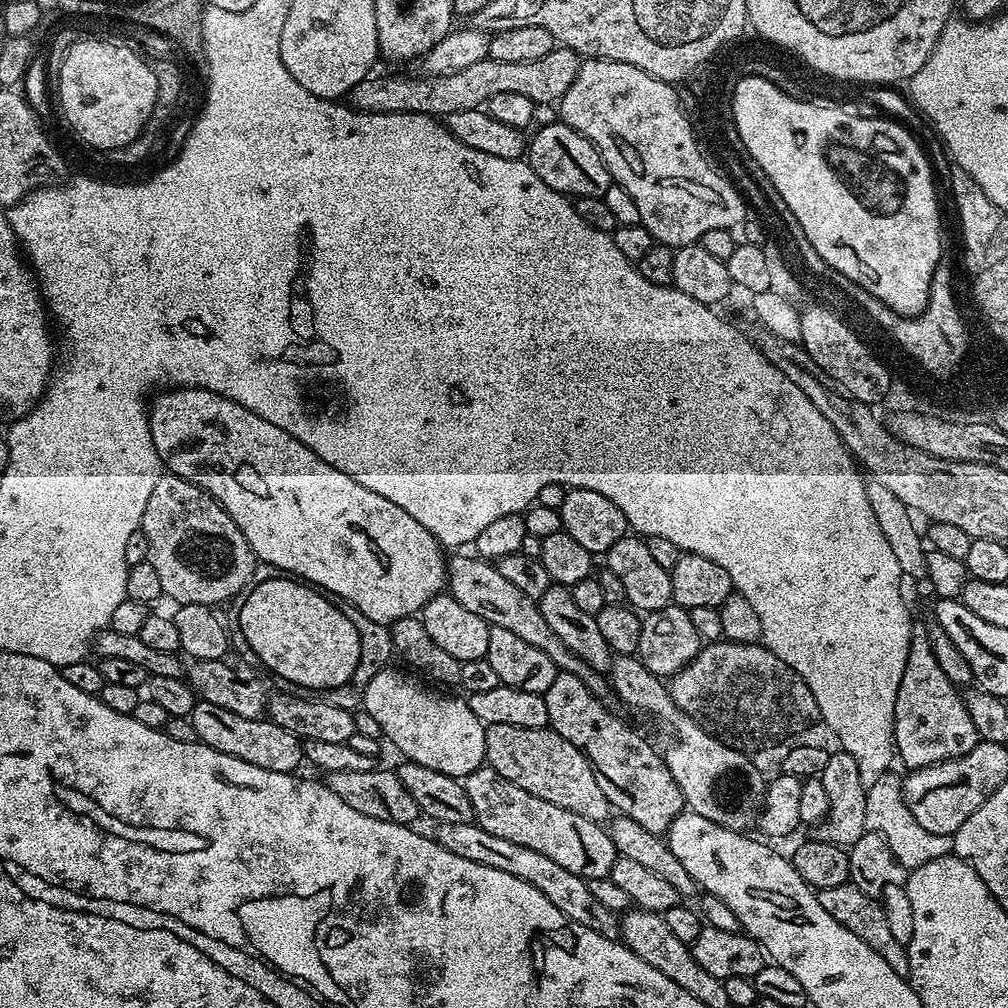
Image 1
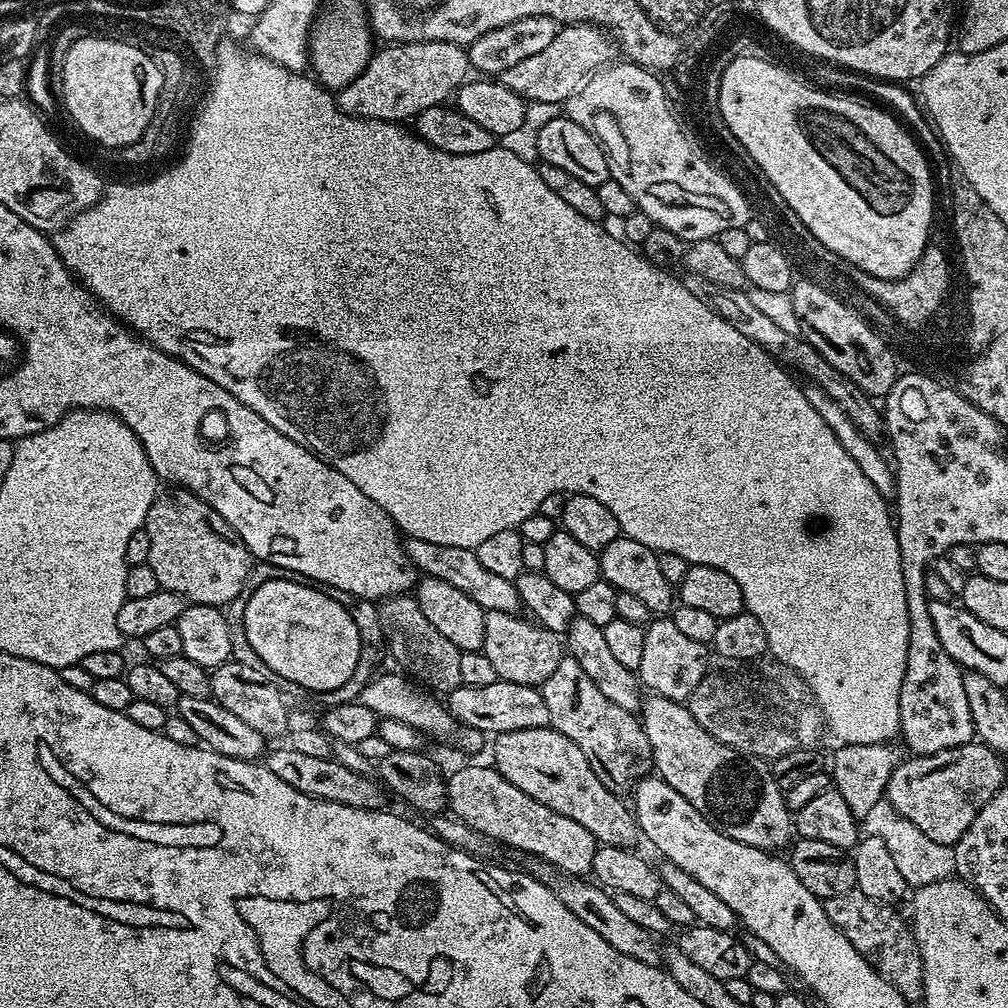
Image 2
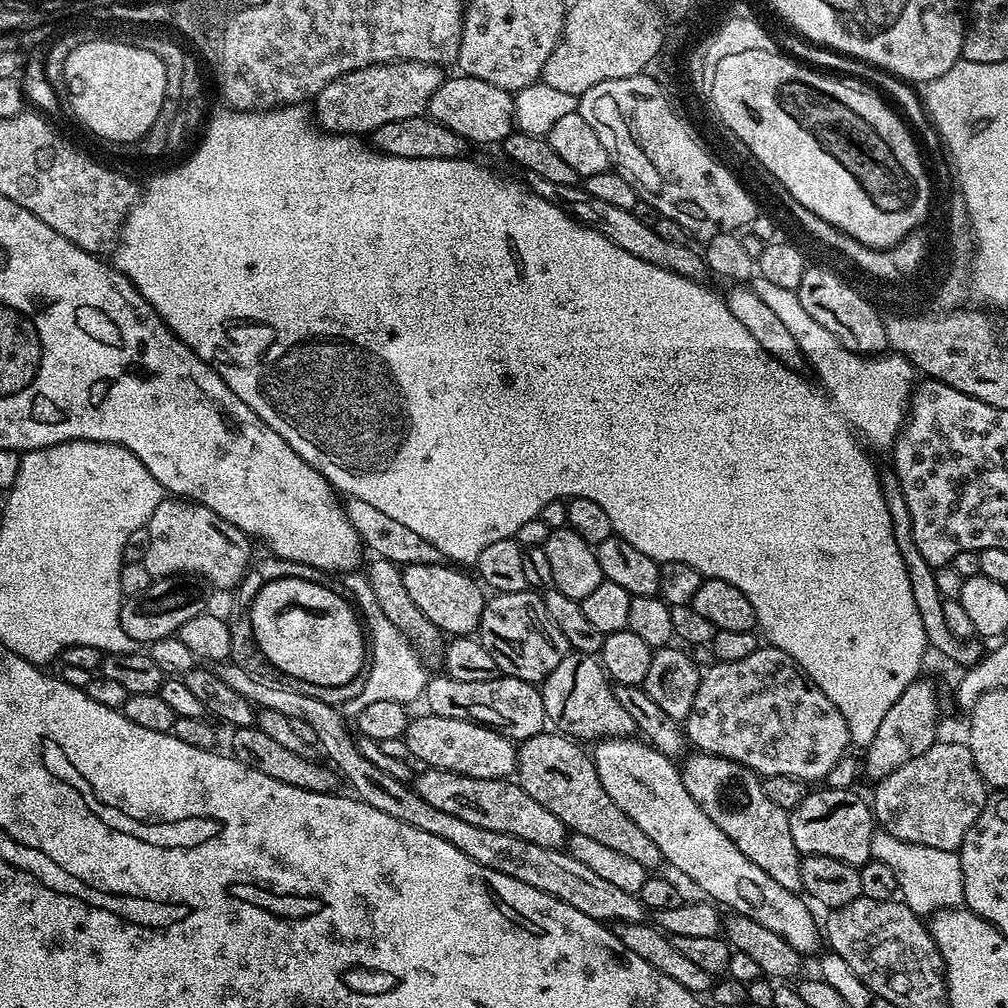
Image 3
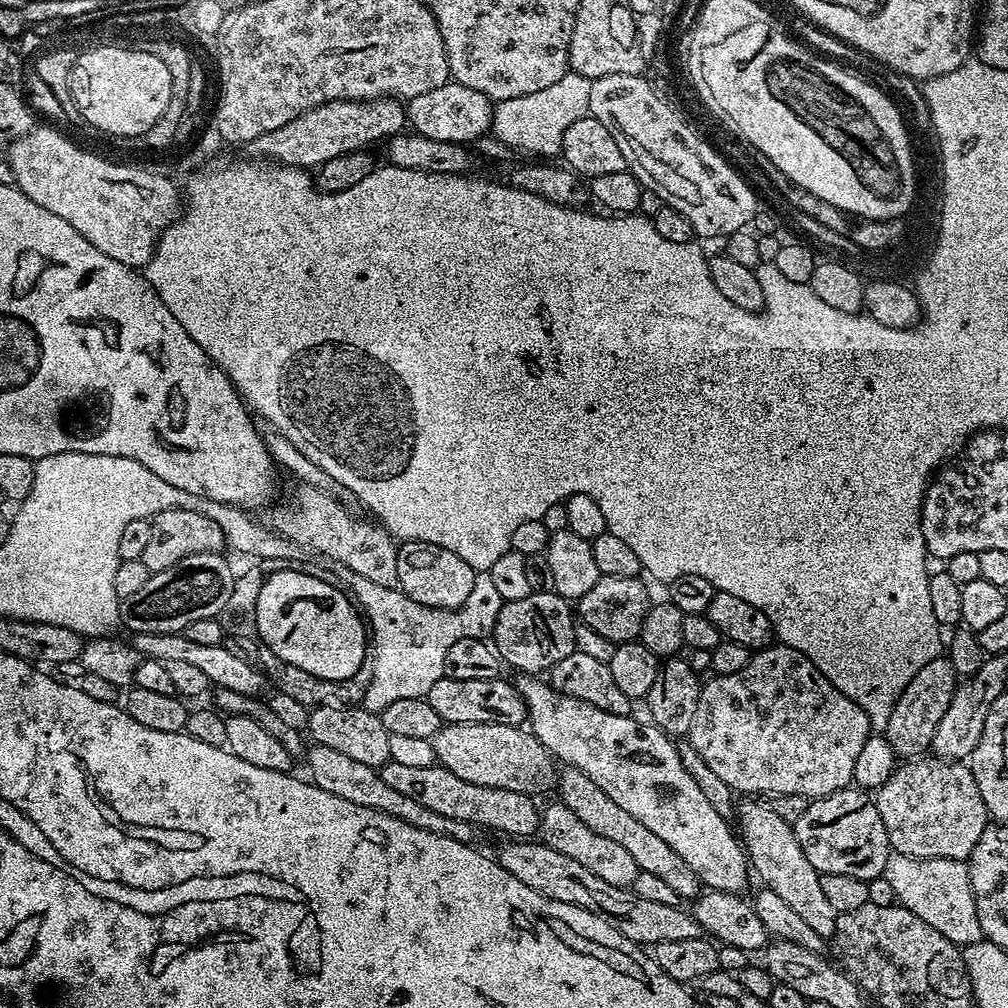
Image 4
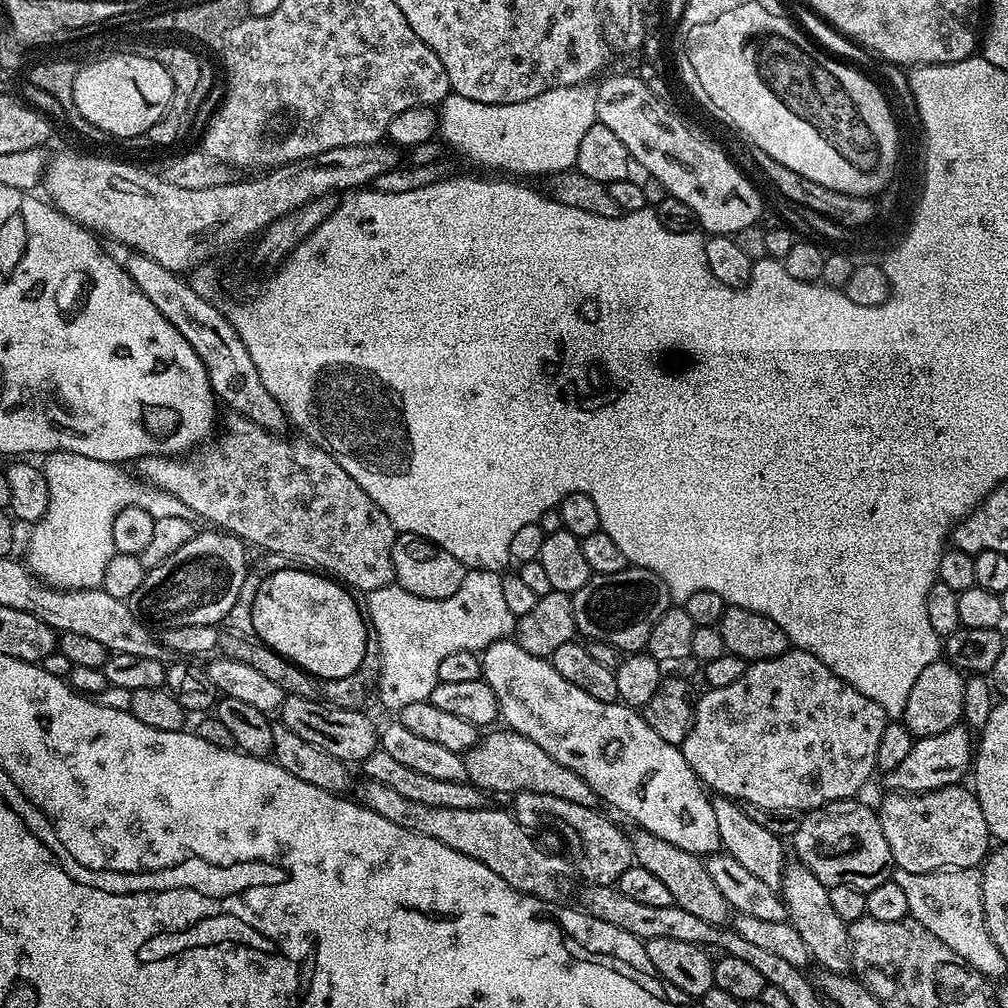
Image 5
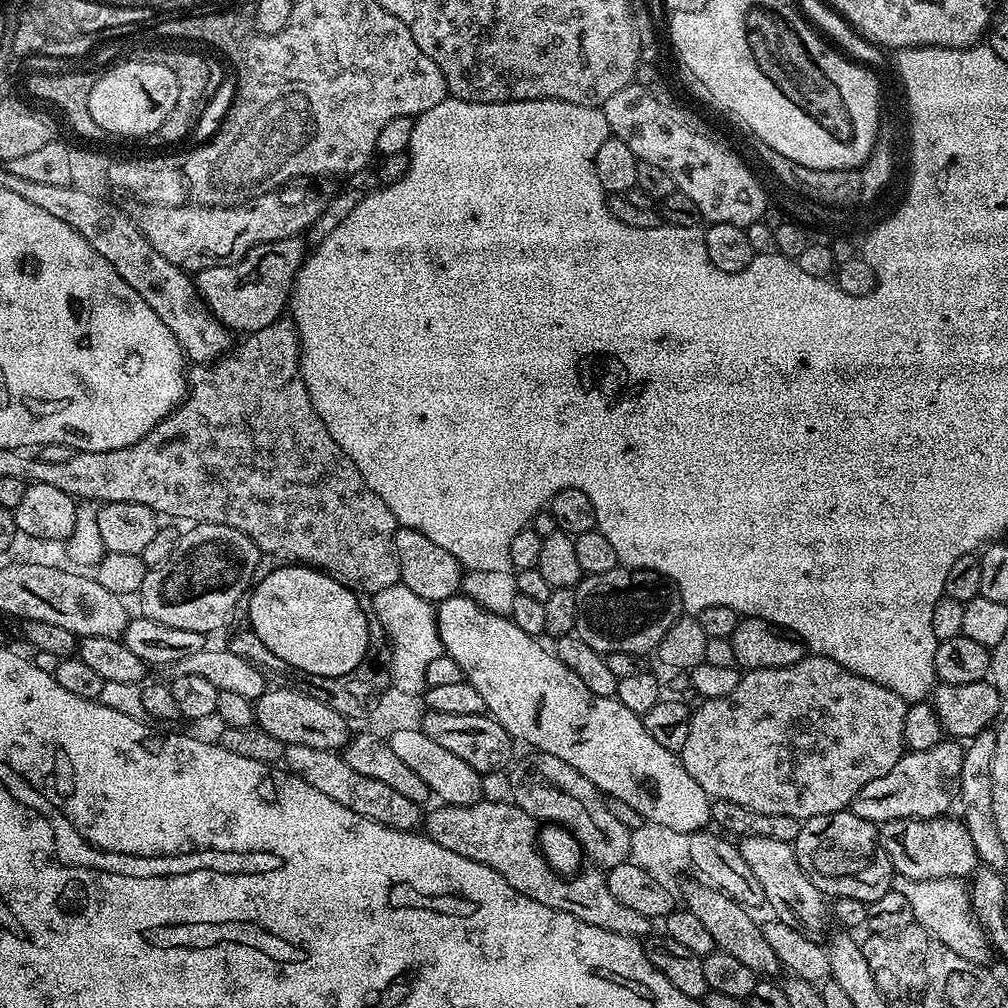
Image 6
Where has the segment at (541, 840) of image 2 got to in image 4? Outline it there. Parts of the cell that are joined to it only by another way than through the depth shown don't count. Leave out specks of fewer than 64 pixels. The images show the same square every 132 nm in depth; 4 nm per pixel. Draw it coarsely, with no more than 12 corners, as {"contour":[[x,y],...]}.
{"contour":[[436,764],[379,769],[426,810],[508,838],[540,831],[521,792],[478,786]]}

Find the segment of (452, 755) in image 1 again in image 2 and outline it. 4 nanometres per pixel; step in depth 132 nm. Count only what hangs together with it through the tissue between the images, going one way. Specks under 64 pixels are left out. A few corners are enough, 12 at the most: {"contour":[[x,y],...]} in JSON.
{"contour":[[377,674],[359,703],[377,717],[444,740],[456,730],[464,752],[485,733],[458,727],[431,691],[407,675]]}

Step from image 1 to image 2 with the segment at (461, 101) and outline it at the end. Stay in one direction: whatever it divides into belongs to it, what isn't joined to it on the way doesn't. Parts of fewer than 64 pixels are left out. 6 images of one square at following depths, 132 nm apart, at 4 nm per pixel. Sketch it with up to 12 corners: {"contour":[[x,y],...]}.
{"contour":[[565,24],[498,79],[526,102],[563,105],[617,45]]}

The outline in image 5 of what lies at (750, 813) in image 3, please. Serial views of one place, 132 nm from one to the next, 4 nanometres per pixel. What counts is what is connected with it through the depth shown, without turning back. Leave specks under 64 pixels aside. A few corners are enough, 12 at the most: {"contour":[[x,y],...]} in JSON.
{"contour":[[804,864],[785,867],[780,892],[813,961],[843,975],[848,925],[828,886]]}

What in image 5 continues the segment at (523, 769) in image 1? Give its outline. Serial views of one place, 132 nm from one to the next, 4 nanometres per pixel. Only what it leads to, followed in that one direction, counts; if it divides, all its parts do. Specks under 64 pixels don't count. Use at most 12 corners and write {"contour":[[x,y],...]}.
{"contour":[[636,830],[635,863],[674,904],[721,926],[730,909],[701,857]]}

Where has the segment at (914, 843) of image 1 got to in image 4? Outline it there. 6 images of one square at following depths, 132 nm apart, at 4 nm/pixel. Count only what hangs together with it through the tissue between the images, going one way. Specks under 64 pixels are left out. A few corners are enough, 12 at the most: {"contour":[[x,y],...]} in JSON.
{"contour":[[891,851],[897,903],[950,942],[982,938],[965,861]]}

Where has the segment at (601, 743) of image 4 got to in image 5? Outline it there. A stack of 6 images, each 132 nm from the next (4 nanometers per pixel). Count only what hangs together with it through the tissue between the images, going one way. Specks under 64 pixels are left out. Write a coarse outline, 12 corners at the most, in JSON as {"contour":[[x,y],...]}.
{"contour":[[515,639],[482,652],[499,719],[605,805],[701,858],[714,806],[635,708]]}

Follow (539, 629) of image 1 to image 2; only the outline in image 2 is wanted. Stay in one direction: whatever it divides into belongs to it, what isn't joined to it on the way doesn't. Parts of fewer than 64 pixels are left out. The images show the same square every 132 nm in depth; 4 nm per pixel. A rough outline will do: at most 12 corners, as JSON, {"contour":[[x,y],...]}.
{"contour":[[409,539],[417,573],[485,610],[519,613],[515,583],[462,546]]}

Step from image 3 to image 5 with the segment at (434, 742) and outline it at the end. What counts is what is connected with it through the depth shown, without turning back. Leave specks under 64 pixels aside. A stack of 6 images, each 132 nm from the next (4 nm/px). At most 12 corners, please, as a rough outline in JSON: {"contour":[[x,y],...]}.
{"contour":[[511,730],[463,753],[468,780],[599,809],[598,793]]}

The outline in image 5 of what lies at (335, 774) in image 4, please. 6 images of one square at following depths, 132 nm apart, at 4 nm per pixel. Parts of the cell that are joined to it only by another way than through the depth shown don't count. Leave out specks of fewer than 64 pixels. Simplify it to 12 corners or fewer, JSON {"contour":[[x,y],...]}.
{"contour":[[365,779],[358,800],[527,896],[555,901],[573,865],[511,811],[425,806]]}

